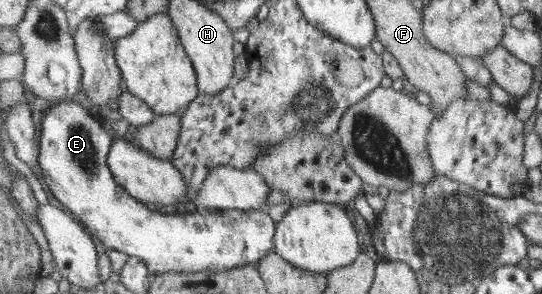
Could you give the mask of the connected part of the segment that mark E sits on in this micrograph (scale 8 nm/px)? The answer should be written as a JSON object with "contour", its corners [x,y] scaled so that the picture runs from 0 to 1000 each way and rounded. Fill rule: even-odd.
{"contour":[[[135,340],[105,347],[77,398],[72,554],[79,575],[81,616],[101,677],[146,738],[159,779],[177,799],[199,847],[255,874],[271,898],[273,918],[284,935],[341,922],[397,929],[445,901],[476,901],[478,888],[506,847],[511,765],[491,707],[459,718],[332,711],[315,731],[304,714],[279,718],[268,687],[242,667],[216,622],[197,551],[214,466],[199,429],[186,425],[175,401],[173,378],[161,378],[149,350]]]}

